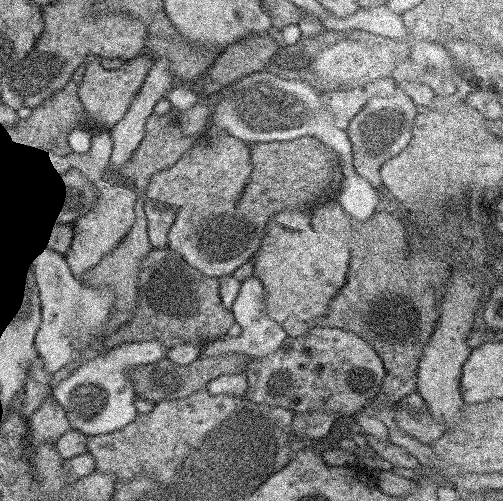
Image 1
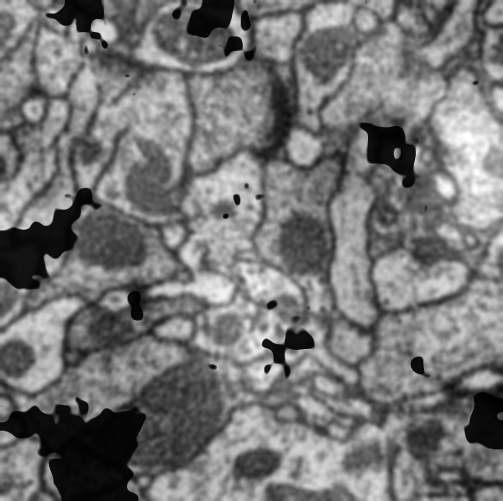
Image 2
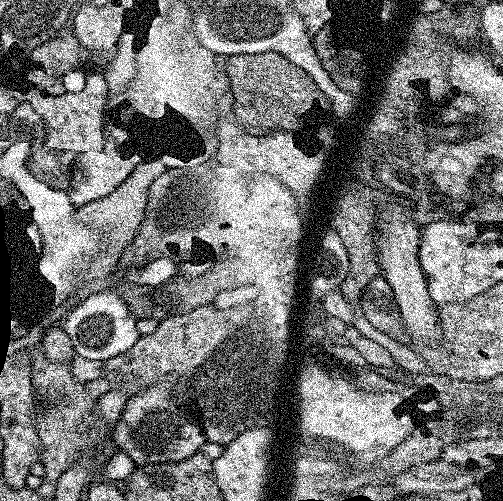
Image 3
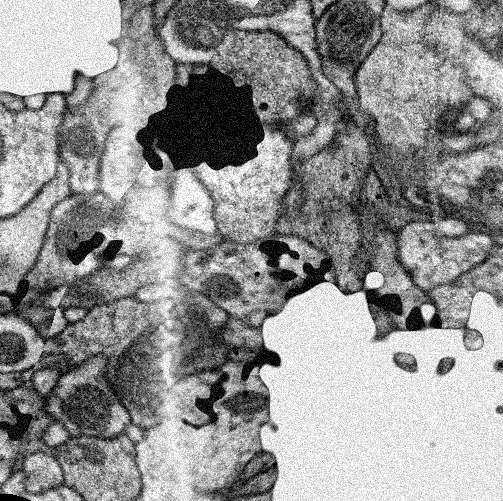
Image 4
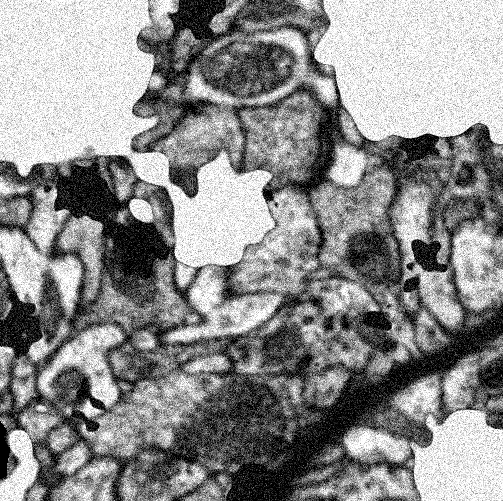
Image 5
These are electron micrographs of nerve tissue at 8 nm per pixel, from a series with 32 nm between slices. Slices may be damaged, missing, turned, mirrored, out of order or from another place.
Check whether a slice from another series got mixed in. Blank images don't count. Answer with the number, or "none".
none

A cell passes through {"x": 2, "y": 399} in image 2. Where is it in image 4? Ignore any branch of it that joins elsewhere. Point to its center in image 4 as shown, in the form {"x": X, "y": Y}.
{"x": 7, "y": 382}

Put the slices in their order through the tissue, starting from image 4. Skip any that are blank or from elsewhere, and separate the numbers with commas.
4, 3, 1, 5, 2

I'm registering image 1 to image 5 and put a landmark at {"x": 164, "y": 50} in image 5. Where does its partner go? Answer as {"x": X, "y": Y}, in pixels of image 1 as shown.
{"x": 205, "y": 64}

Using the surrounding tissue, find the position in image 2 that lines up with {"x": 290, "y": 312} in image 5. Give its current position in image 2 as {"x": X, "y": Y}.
{"x": 238, "y": 305}

